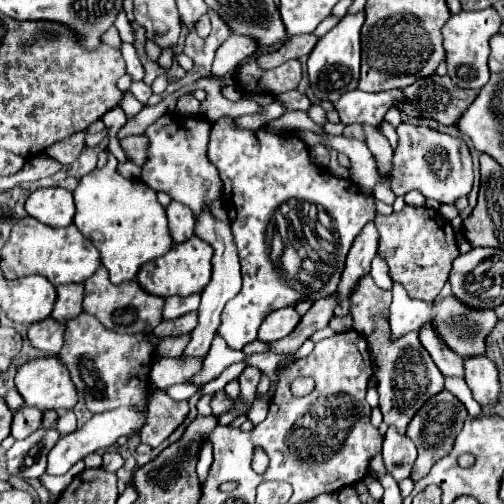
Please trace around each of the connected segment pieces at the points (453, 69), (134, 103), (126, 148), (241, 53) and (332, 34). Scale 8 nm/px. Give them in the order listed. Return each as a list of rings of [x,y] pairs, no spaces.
[[[495,8],[479,10],[479,12],[459,12],[453,14],[443,26],[445,50],[447,50],[447,76],[459,88],[481,90],[489,80],[489,38],[497,34],[501,28],[501,16]]]
[[[127,90],[127,92],[123,92],[123,100],[121,100],[121,108],[123,108],[123,112],[125,112],[125,116],[127,118],[133,118],[141,108],[143,108],[143,104]]]
[[[127,136],[121,140],[121,148],[131,162],[135,162],[139,166],[145,164],[145,150],[147,150],[147,138],[145,136]]]
[[[229,36],[229,38],[219,46],[219,50],[217,50],[217,54],[215,54],[211,74],[215,74],[215,76],[225,76],[225,74],[231,72],[241,60],[245,60],[255,48],[257,48],[257,44],[253,44],[251,38],[245,38],[245,36]]]
[[[347,14],[339,20],[335,28],[331,28],[323,38],[319,38],[317,46],[309,54],[307,72],[309,72],[309,86],[317,100],[339,100],[345,92],[351,92],[359,84],[359,60],[361,60],[361,42],[359,30],[365,20],[365,14]]]

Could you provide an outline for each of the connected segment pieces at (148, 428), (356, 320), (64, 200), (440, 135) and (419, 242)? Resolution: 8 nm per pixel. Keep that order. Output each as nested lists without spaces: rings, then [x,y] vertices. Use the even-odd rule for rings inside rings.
[[[156,389],[149,400],[147,412],[147,424],[141,428],[139,436],[141,442],[155,448],[183,424],[189,414],[189,402],[173,400],[163,390]]]
[[[363,276],[347,298],[351,302],[349,310],[353,316],[353,330],[359,330],[363,336],[373,332],[371,314],[385,314],[391,304],[391,294],[379,290],[371,276]]]
[[[39,188],[27,198],[25,210],[47,226],[69,226],[75,216],[73,194],[65,188]]]
[[[401,122],[397,126],[397,136],[399,142],[393,152],[393,168],[387,176],[389,188],[395,196],[403,196],[409,190],[421,190],[425,198],[433,198],[441,204],[453,204],[457,198],[471,192],[473,162],[467,144],[461,138],[409,122]]]
[[[405,206],[401,212],[393,212],[391,216],[377,214],[375,226],[379,230],[377,254],[387,262],[391,280],[399,282],[407,290],[409,298],[433,302],[447,282],[451,262],[459,256],[451,222],[431,208]]]

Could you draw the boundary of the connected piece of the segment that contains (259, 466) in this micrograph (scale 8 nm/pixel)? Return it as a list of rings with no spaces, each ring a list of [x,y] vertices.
[[[260,448],[255,450],[255,454],[253,456],[252,468],[258,474],[264,474],[267,466],[269,464],[269,458],[267,454]]]

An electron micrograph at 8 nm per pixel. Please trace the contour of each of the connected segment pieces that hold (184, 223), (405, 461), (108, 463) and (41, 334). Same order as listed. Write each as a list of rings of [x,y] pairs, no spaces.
[[[171,200],[171,204],[165,210],[167,210],[169,232],[171,232],[173,242],[185,242],[187,238],[191,238],[195,230],[193,212],[185,204],[179,204],[175,200]]]
[[[389,428],[383,440],[383,462],[397,482],[409,478],[415,458],[415,444],[411,444],[411,440],[407,436],[401,436],[395,428]]]
[[[105,452],[103,454],[103,468],[107,468],[109,472],[117,472],[123,464],[125,464],[125,460],[121,458],[119,452]]]
[[[45,318],[45,320],[29,326],[27,338],[29,338],[31,346],[43,350],[45,354],[57,356],[57,352],[63,346],[63,332],[65,332],[65,324],[53,320],[53,318]]]

